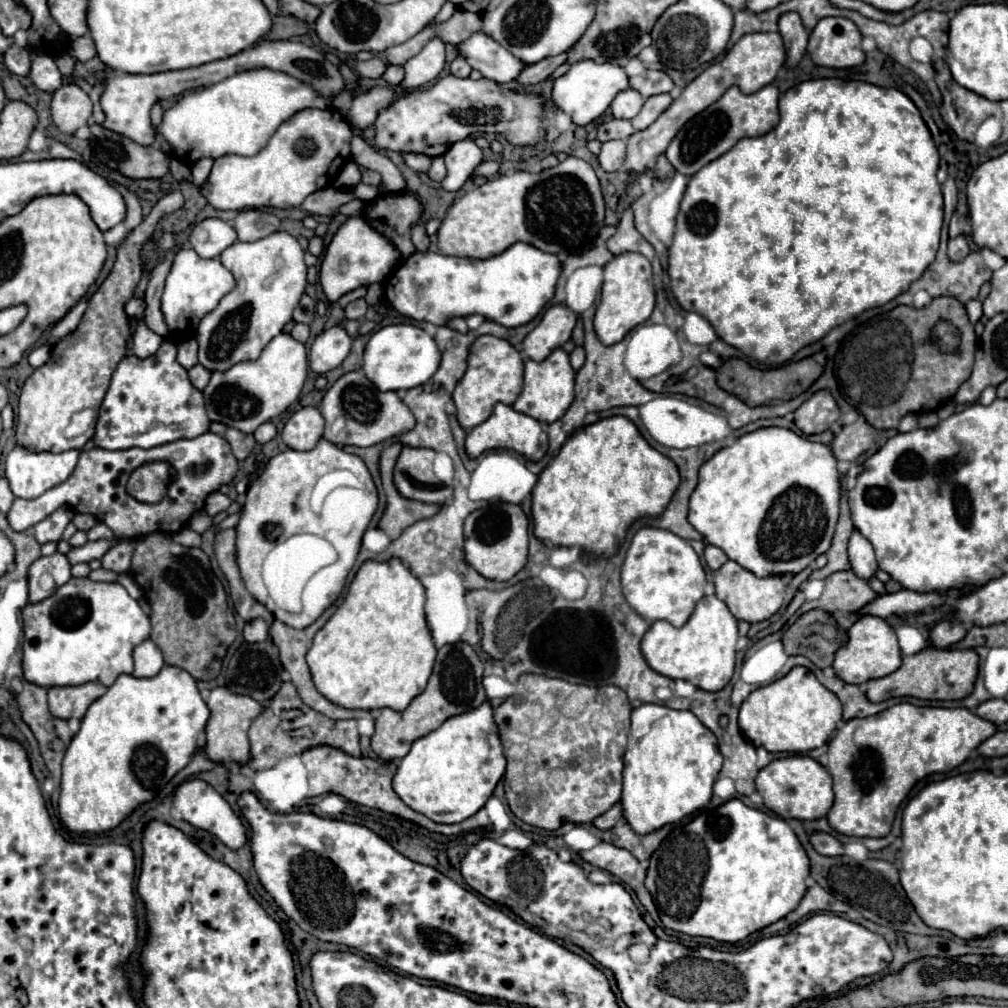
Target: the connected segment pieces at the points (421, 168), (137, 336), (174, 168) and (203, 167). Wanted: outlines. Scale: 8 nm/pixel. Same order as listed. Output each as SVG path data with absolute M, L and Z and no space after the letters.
M404 154L404 160L416 172L428 172L432 164L432 158L426 154Z
M138 322L138 328L134 332L134 354L138 358L150 358L154 356L154 352L160 348L160 344L164 342L162 336L150 332L142 322Z
M172 158L172 160L170 160L170 172L172 172L172 176L174 176L176 180L182 180L182 178L186 178L186 176L190 174L190 168L188 168L182 160Z
M202 158L194 162L194 165L191 167L191 174L192 182L194 182L196 188L204 186L204 182L206 182L206 178L208 178L208 174L212 170L213 163L214 160L211 158Z

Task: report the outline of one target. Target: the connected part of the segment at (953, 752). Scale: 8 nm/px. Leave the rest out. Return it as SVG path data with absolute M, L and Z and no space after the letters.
M896 704L878 716L848 720L828 742L828 770L834 778L834 806L828 824L844 836L886 836L896 810L916 782L928 774L946 774L990 738L996 726L966 708Z

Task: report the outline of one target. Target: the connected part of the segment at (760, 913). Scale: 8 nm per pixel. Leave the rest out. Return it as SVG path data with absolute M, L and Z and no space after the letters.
M732 798L714 810L700 812L692 822L670 832L652 854L646 888L654 898L664 928L734 944L796 910L806 894L808 874L810 860L794 830L782 818Z

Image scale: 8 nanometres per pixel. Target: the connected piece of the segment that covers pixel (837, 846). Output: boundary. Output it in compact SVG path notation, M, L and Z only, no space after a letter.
M814 832L814 834L810 836L810 842L812 842L814 850L816 850L818 854L822 854L822 856L840 856L840 854L844 854L842 844L840 844L834 836L830 836L830 834Z

